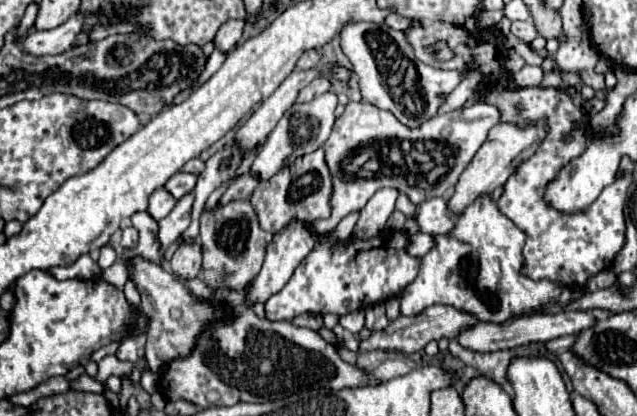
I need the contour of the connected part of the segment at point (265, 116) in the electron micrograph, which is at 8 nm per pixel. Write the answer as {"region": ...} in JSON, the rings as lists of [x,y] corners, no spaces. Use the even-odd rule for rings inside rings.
{"region":[[[315,68],[301,72],[295,70],[267,100],[263,100],[263,104],[235,134],[235,140],[243,140],[243,156],[247,156],[267,140],[279,118],[287,112],[287,108],[291,108],[291,104],[295,104],[299,90],[305,88],[315,76],[319,76]]]}

